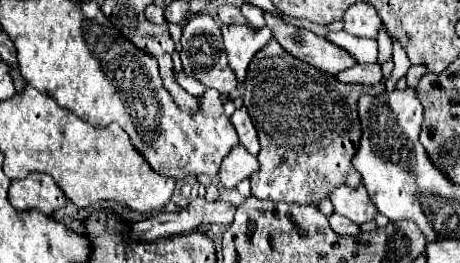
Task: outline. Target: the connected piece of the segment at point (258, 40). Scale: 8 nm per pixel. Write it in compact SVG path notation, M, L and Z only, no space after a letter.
M222 25L222 37L228 65L234 71L236 79L244 81L250 59L272 39L272 31L268 27L252 31L246 25Z

